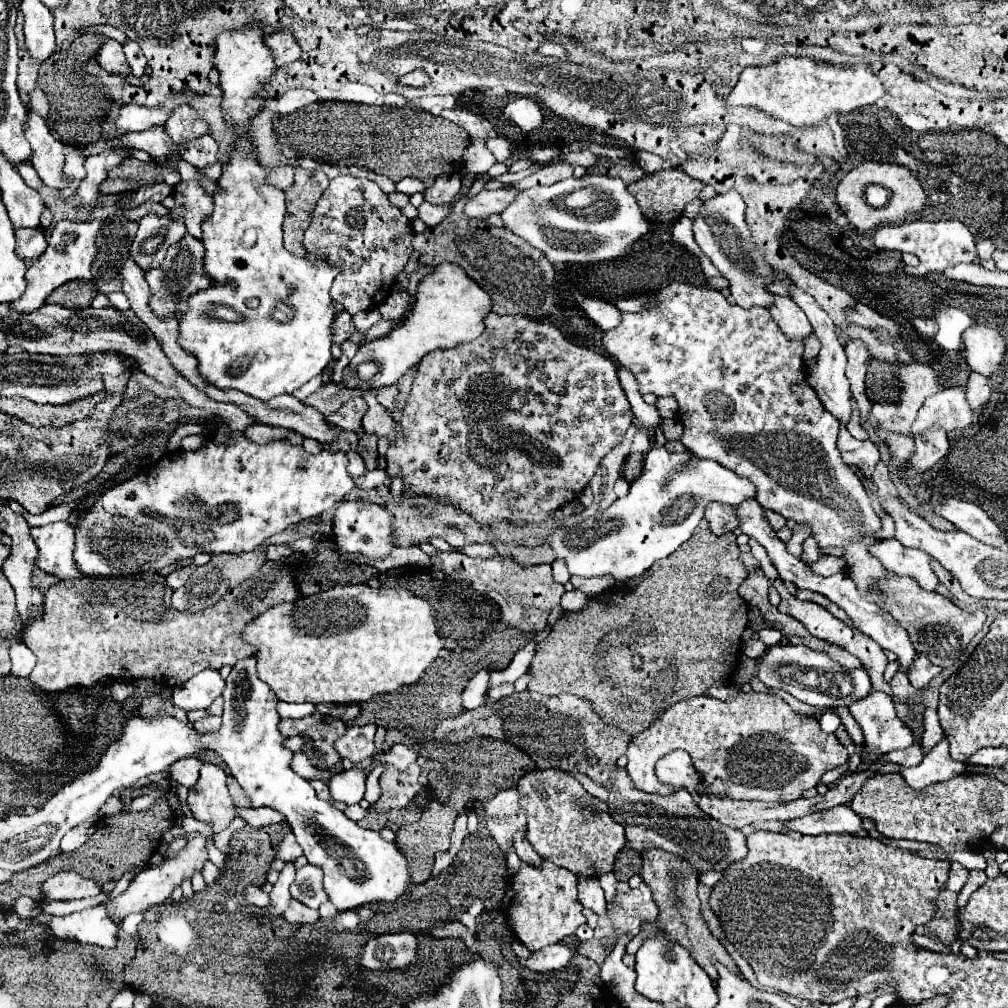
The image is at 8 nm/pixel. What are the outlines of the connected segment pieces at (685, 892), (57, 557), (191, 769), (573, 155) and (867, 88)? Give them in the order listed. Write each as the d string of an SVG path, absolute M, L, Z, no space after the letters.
M646 851L644 857L644 867L642 867L642 879L648 883L648 887L654 893L654 901L660 907L660 929L670 937L672 943L680 943L682 947L688 949L690 957L710 975L710 979L716 983L718 981L718 971L716 963L724 963L732 973L740 973L738 965L730 959L730 955L724 951L724 947L714 939L700 915L700 899L696 895L698 887L698 873L690 863L684 863L684 859L676 855L668 855L666 851Z
M48 523L44 527L34 527L30 533L40 551L36 565L42 571L58 577L60 581L82 579L82 573L76 569L72 559L74 535L70 523Z
M186 757L186 759L178 759L174 765L172 765L172 777L192 789L200 777L200 767L202 767L202 761L196 759L196 757Z
M564 149L558 157L558 161L566 161L570 165L582 165L582 167L592 167L598 159L596 153L592 153L590 149L578 149L578 151L568 151Z
M780 57L774 65L746 67L726 99L726 107L752 107L792 127L818 127L832 113L844 115L876 103L884 87L868 65L834 67L806 57Z

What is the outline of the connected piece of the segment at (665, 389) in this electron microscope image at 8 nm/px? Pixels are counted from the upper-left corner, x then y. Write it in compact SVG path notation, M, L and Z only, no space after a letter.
M676 281L654 293L654 301L654 307L640 313L622 313L620 325L606 331L602 337L606 353L636 377L642 393L676 397L680 405L678 417L684 425L680 441L696 457L712 459L736 475L750 479L756 487L756 501L764 509L810 527L820 547L842 549L848 575L856 583L860 595L882 613L888 613L884 609L884 593L874 589L874 583L892 579L894 573L868 551L870 545L882 541L878 537L882 523L870 505L862 481L842 461L836 445L840 421L822 407L816 391L806 383L806 373L802 371L804 343L786 339L770 311L762 307L742 309L730 305L726 297L714 289Z

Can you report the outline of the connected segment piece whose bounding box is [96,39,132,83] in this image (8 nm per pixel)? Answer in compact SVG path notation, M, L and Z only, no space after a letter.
M106 41L98 53L96 53L96 61L108 71L108 73L114 73L118 77L122 77L124 83L130 83L130 77L132 77L132 69L124 57L124 51L122 51L122 45L118 41Z

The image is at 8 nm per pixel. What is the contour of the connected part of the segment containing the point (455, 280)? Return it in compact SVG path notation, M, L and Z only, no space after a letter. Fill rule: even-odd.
M442 263L442 267L436 267L434 273L430 273L416 291L414 307L408 315L408 319L402 323L402 327L390 331L390 335L368 341L360 345L356 357L346 365L342 373L342 387L348 391L362 391L366 389L378 389L384 385L394 385L412 365L420 363L420 359L434 349L444 347L456 347L460 343L476 339L484 331L484 317L490 313L490 299L484 289L480 289L460 267L454 263ZM362 363L376 363L378 371L370 379L358 377L358 367Z

